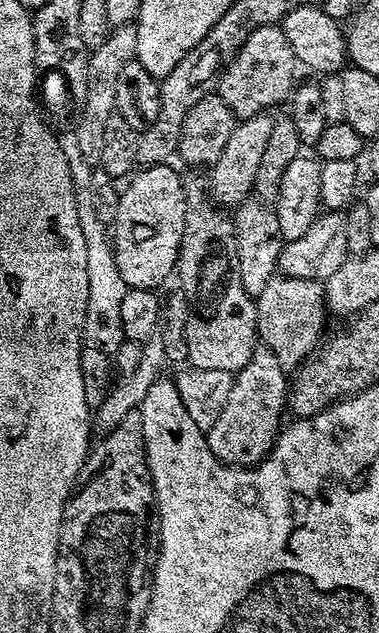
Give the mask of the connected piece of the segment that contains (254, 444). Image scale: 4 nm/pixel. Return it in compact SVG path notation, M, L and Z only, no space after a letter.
M251 362L242 372L232 393L228 393L228 401L224 409L220 409L220 417L216 417L216 425L205 432L208 449L228 467L255 467L269 455L280 434L278 418L288 403L288 391L281 387L279 376L265 362Z

